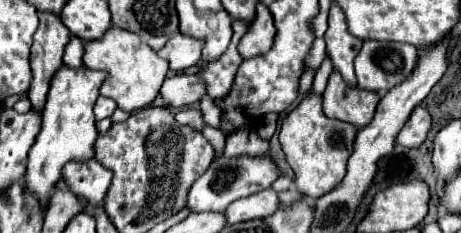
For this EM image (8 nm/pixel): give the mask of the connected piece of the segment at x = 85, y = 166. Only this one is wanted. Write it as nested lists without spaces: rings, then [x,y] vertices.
[[[96,159],[90,161],[68,161],[62,169],[64,179],[74,195],[84,201],[92,201],[92,205],[104,203],[104,191],[112,181],[112,171],[100,165]]]

